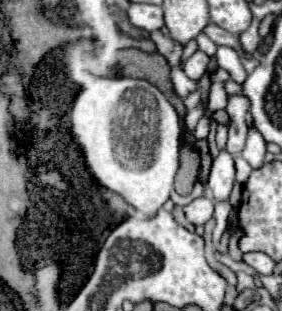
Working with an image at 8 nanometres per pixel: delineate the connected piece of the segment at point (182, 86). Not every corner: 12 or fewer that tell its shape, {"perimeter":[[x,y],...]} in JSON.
{"perimeter":[[171,68],[175,94],[189,96],[199,82],[189,80],[181,68]]}

